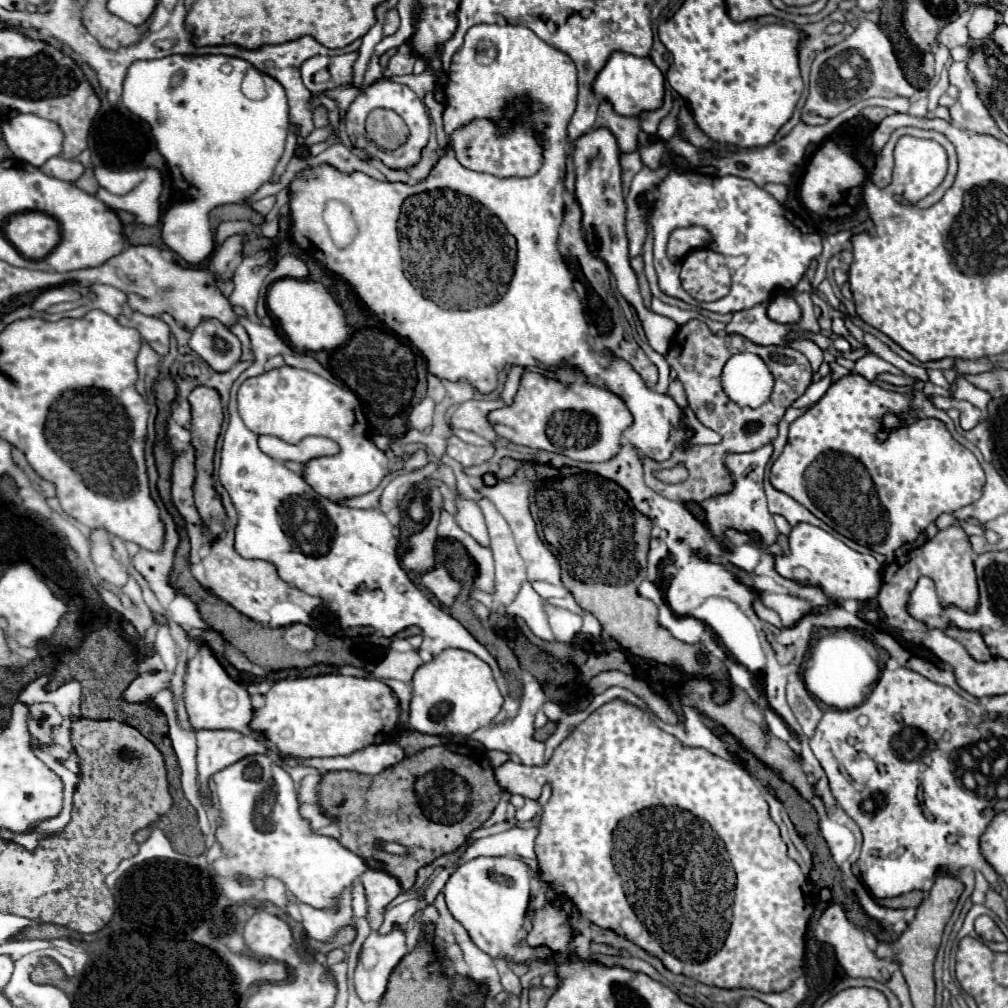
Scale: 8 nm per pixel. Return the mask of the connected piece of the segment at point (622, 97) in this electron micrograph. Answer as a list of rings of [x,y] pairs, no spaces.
[[[622,51],[612,53],[604,69],[594,81],[594,93],[602,95],[614,105],[614,111],[622,117],[638,117],[644,111],[656,111],[664,105],[665,75],[654,65],[650,57],[634,57]]]

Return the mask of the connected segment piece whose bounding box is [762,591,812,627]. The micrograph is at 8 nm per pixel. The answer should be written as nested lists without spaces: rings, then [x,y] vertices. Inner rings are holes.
[[[762,591],[762,603],[780,615],[784,627],[792,627],[796,621],[802,619],[802,615],[806,615],[812,609],[804,599],[788,593]]]

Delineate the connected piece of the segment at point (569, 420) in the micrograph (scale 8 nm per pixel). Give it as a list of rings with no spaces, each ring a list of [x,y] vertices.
[[[526,369],[512,405],[490,411],[488,423],[492,423],[498,437],[516,445],[560,453],[578,461],[608,461],[620,451],[620,437],[632,425],[632,413],[618,395],[588,381],[564,385]]]

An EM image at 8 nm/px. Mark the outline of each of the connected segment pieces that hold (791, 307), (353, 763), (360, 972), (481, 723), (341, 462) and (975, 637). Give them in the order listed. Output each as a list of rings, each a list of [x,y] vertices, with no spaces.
[[[776,293],[768,305],[768,315],[776,323],[794,325],[800,321],[800,307],[796,305],[796,301],[792,297],[788,297],[784,293]]]
[[[382,743],[382,745],[370,745],[364,751],[352,753],[350,757],[310,757],[300,759],[304,767],[316,767],[320,771],[332,771],[332,769],[352,769],[358,773],[370,773],[376,775],[382,769],[396,765],[400,759],[404,759],[404,749],[394,743]]]
[[[392,929],[388,935],[372,931],[362,945],[354,973],[354,987],[358,997],[362,1001],[380,1001],[392,969],[406,953],[406,937],[400,929]]]
[[[446,649],[432,661],[418,667],[412,685],[410,725],[416,731],[442,735],[450,741],[462,741],[472,731],[490,725],[504,703],[492,669],[470,651],[460,649]]]
[[[290,365],[250,377],[238,391],[240,417],[256,435],[272,435],[286,443],[298,443],[308,435],[320,435],[334,439],[340,445],[338,455],[312,459],[306,463],[304,473],[304,479],[314,487],[314,491],[332,501],[372,491],[390,471],[390,461],[384,451],[376,449],[368,439],[370,427],[360,407],[358,397],[348,387]]]
[[[950,625],[944,633],[948,637],[952,637],[952,639],[956,639],[958,643],[962,643],[966,647],[966,651],[976,661],[988,661],[988,659],[992,659],[990,651],[988,651],[988,647],[986,647],[986,643],[984,643],[984,639],[982,639],[982,635],[978,631],[960,631],[960,627],[952,627]]]

